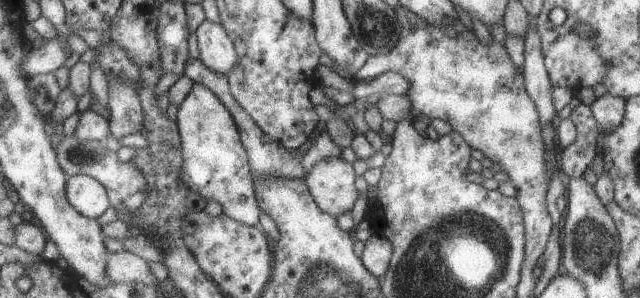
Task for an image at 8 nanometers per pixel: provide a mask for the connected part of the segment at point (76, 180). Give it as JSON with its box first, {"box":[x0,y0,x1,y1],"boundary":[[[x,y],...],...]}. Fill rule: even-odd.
{"box":[67,175,112,219],"boundary":[[[87,175],[70,176],[67,192],[69,202],[77,209],[77,212],[92,219],[103,216],[107,208],[112,206],[105,185]]]}

